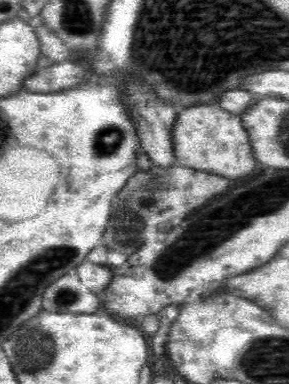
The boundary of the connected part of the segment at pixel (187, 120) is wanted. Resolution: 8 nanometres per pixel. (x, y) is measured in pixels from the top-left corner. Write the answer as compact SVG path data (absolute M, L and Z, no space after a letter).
M193 106L187 110L178 111L177 120L174 121L173 129L170 132L170 144L173 146L173 156L176 164L180 167L188 167L197 171L215 173L225 178L239 178L243 174L249 174L255 168L255 156L249 148L249 134L245 132L245 126L241 124L239 116L229 114L221 106Z

